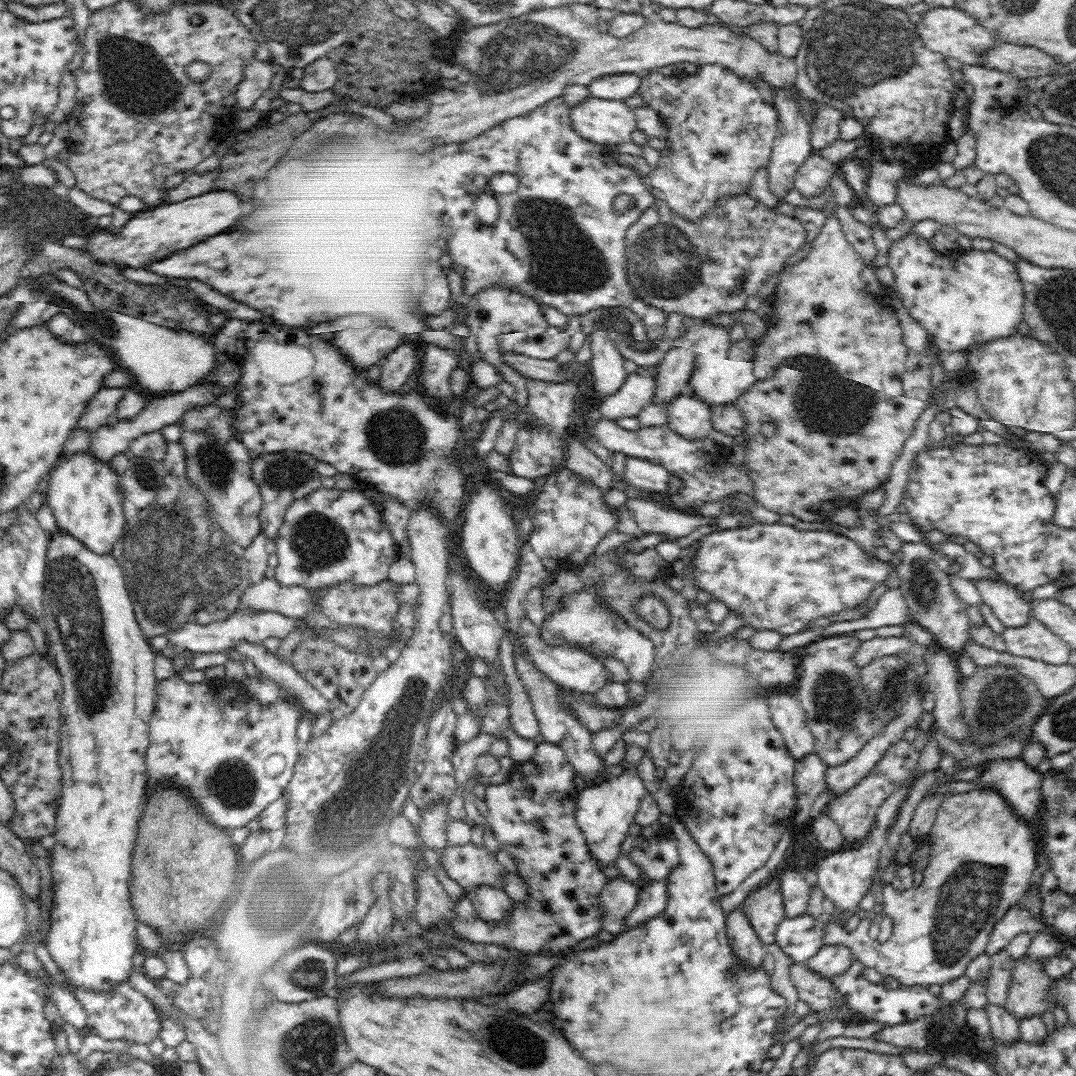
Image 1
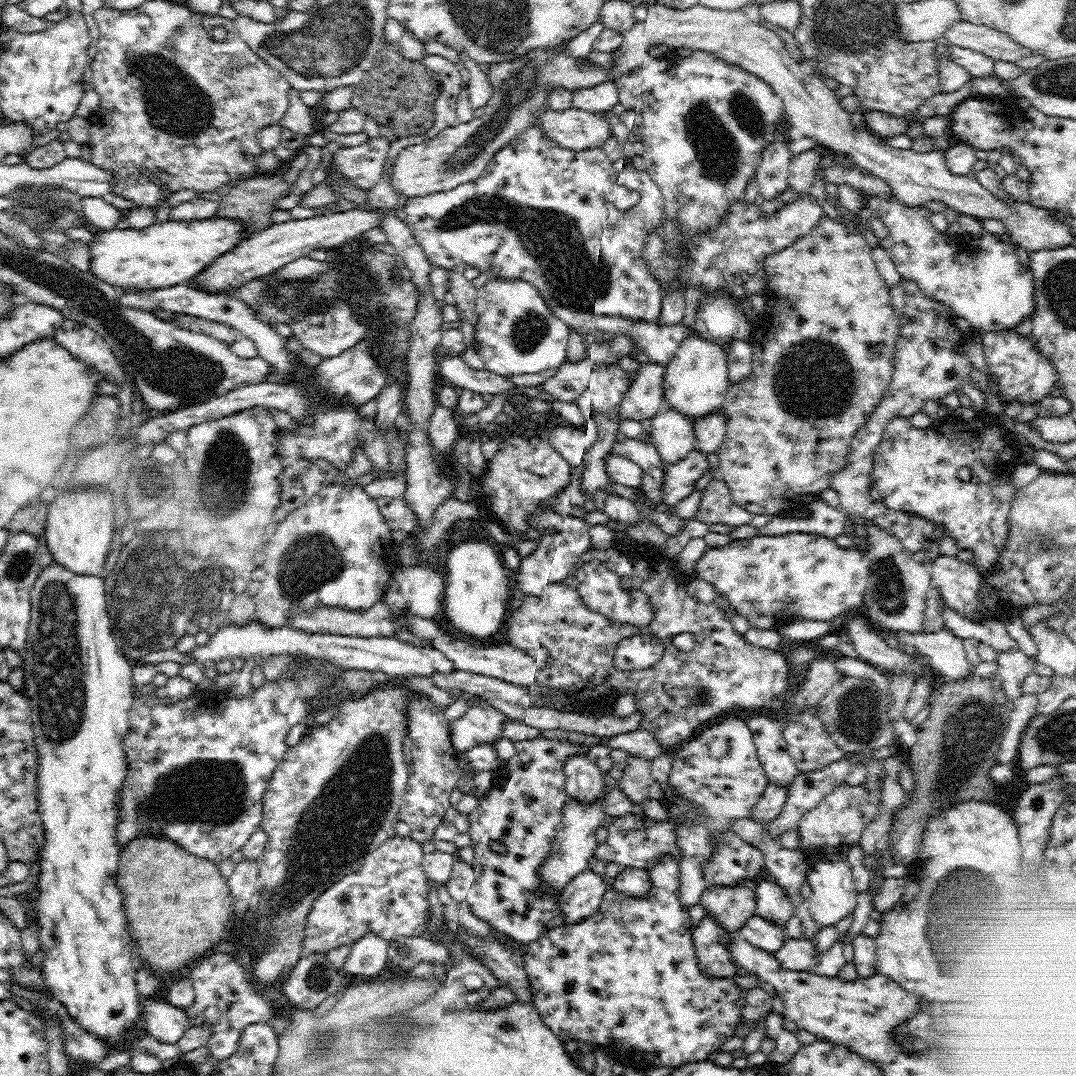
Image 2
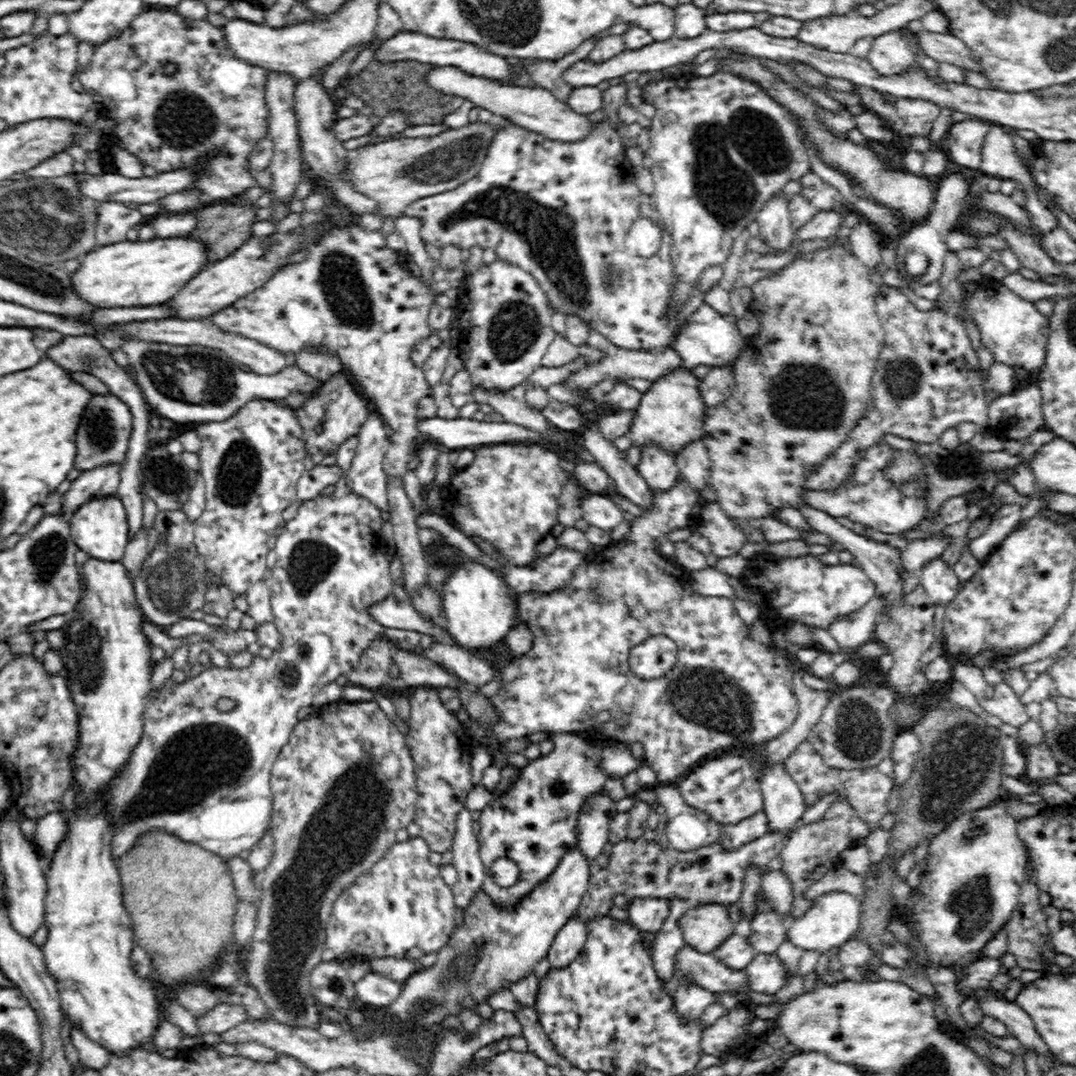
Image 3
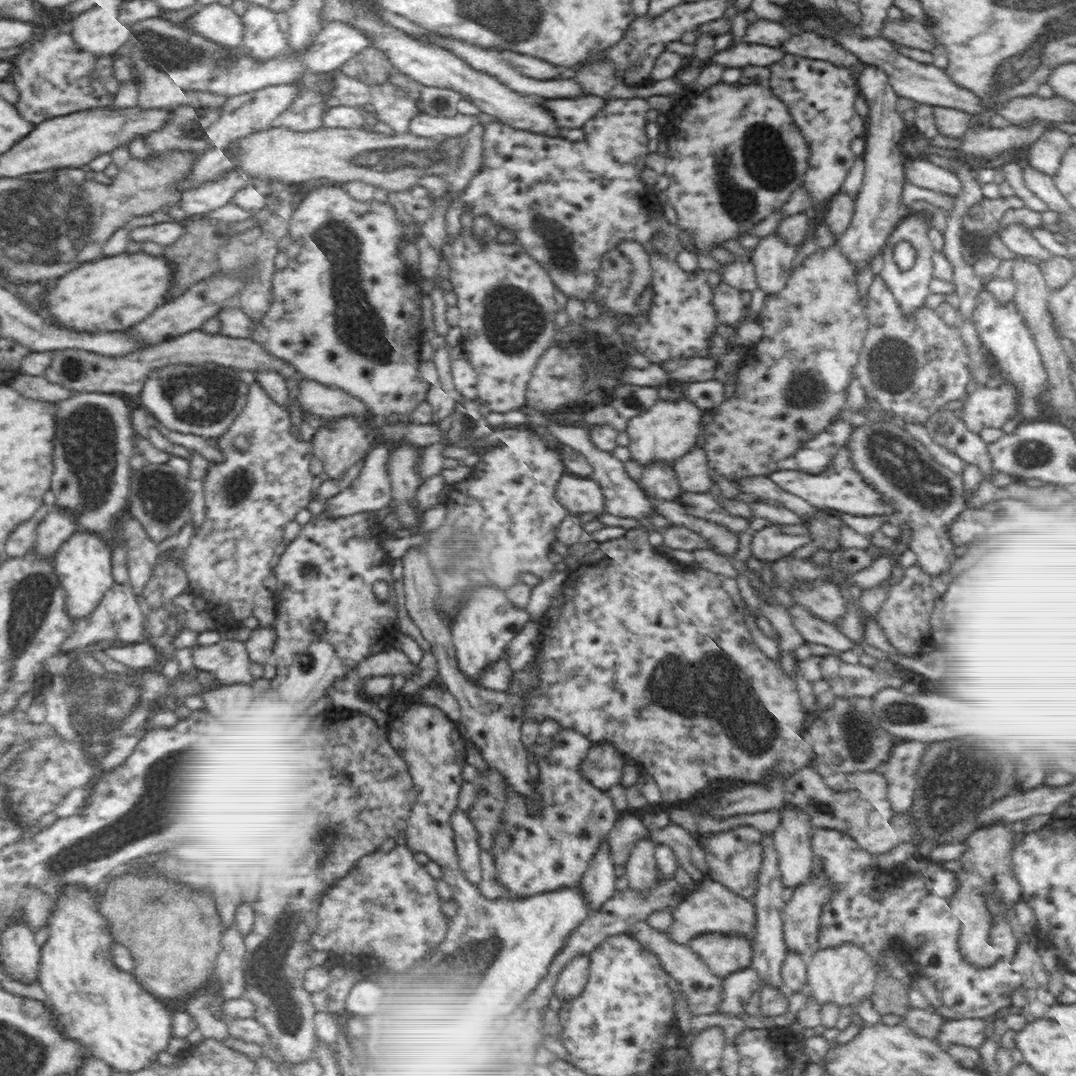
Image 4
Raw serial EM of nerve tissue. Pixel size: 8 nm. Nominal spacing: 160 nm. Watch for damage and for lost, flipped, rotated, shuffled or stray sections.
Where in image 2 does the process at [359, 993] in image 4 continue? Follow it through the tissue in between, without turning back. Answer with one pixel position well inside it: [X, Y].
[368, 959]

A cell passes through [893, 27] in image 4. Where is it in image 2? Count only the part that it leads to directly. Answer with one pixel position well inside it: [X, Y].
[997, 45]

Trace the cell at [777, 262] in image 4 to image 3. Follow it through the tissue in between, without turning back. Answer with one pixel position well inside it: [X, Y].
[775, 224]

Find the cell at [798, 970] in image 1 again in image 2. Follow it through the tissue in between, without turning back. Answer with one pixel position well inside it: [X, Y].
[860, 1014]

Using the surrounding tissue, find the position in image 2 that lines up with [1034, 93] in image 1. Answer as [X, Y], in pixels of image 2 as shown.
[1038, 74]

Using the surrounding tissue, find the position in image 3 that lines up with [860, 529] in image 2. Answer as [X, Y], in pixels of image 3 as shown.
[855, 543]

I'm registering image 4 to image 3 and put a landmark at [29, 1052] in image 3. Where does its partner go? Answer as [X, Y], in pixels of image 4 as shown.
[17, 1045]

